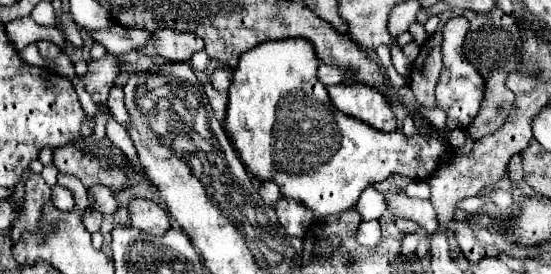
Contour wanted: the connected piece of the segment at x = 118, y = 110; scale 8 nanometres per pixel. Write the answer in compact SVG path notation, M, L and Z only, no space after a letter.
M112 86L110 88L110 94L108 94L108 100L106 100L106 108L110 110L110 114L114 116L116 122L124 124L126 126L126 120L130 120L126 108L124 108L124 93L122 86Z

